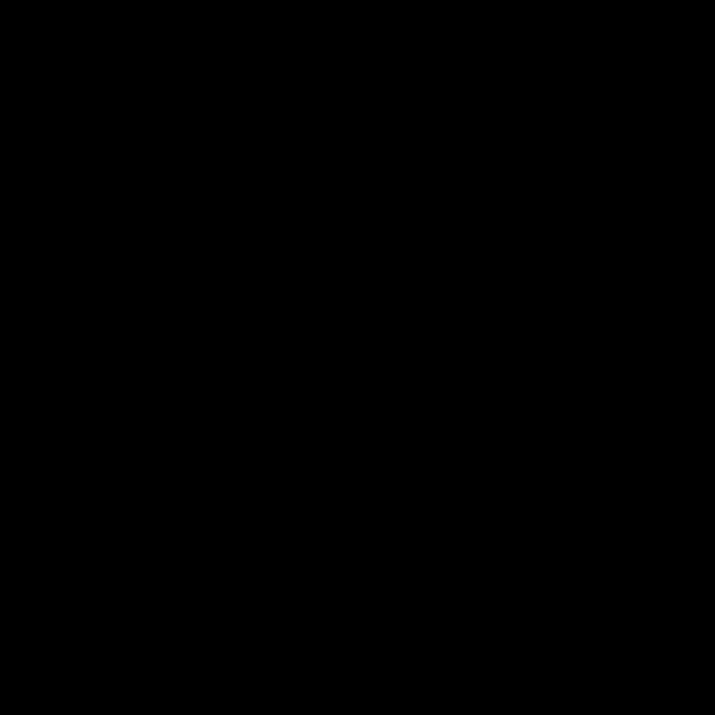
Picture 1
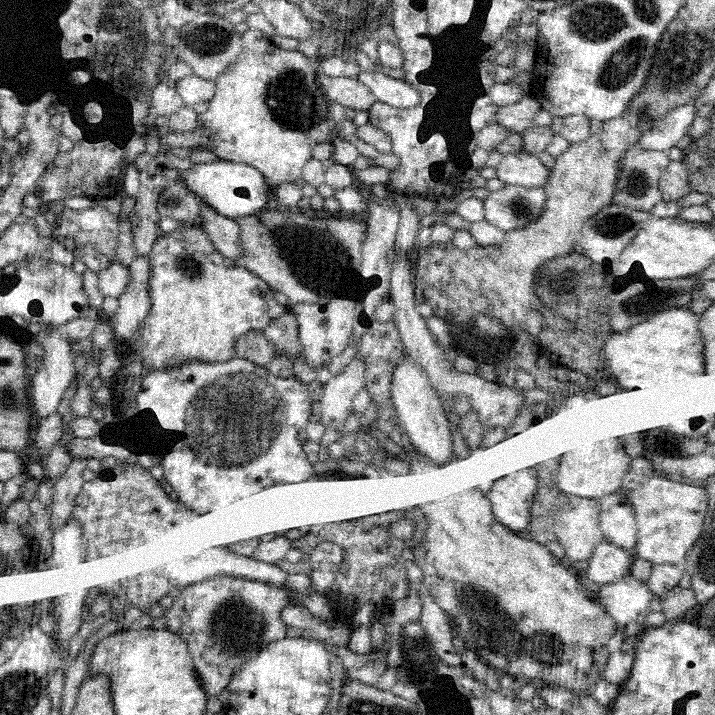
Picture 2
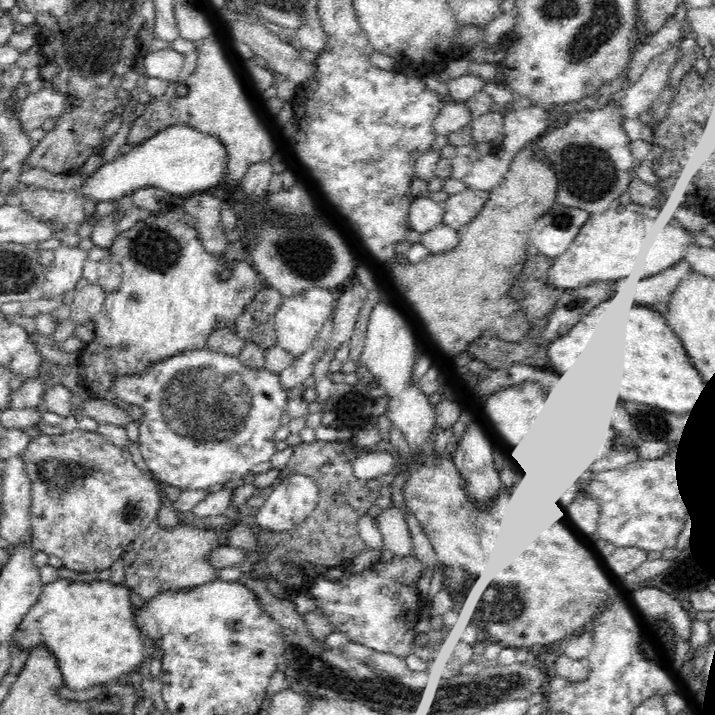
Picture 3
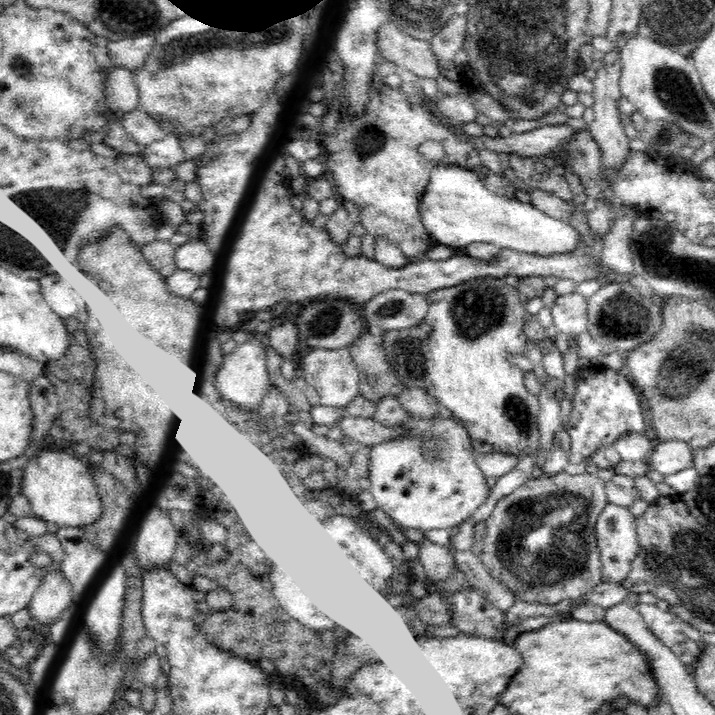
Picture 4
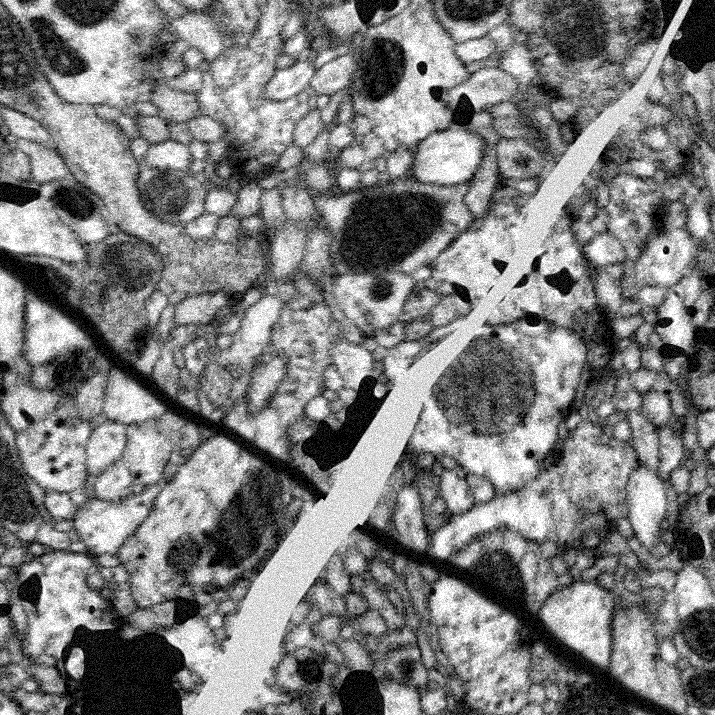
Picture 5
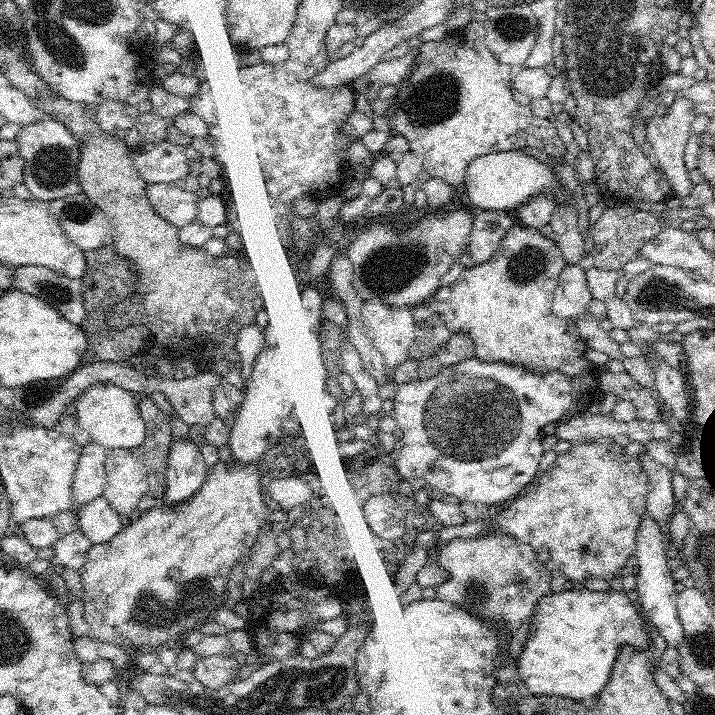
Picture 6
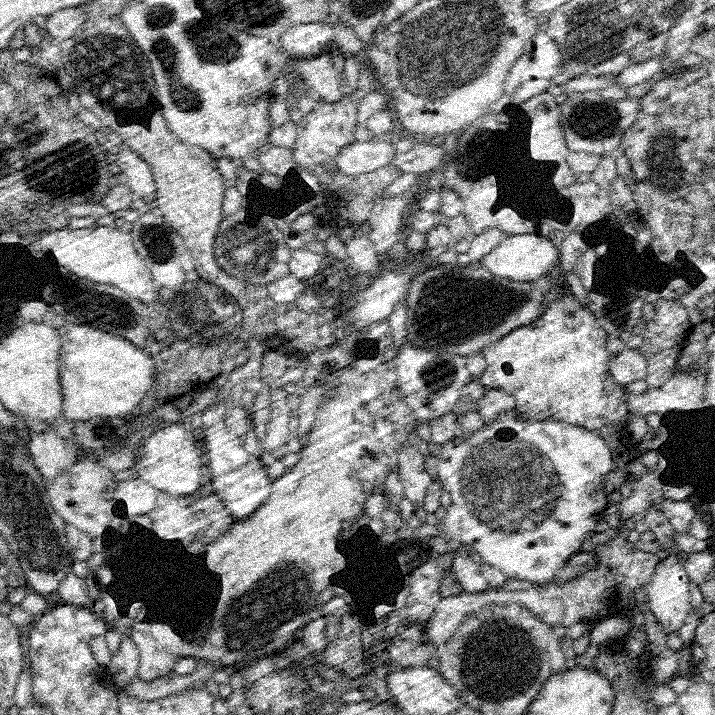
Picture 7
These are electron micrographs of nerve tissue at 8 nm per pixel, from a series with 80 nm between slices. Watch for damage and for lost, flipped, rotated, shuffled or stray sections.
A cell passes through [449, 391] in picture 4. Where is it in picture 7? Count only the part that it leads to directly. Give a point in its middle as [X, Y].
[557, 369]

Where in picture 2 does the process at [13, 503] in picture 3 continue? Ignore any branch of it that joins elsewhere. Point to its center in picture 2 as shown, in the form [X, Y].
[64, 490]

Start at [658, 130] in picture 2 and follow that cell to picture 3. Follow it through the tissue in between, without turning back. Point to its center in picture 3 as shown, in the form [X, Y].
[635, 99]

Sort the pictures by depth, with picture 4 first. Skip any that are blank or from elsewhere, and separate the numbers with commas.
4, 3, 6, 2, 5, 7

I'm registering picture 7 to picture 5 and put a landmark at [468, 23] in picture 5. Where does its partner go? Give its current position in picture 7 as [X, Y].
[583, 137]

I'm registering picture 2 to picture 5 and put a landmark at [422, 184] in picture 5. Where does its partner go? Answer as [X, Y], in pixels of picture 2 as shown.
[271, 208]

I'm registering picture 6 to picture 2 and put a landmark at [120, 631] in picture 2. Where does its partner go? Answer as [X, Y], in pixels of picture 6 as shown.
[600, 588]

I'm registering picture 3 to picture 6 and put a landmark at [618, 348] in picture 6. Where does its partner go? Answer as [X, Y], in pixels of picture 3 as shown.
[55, 326]

